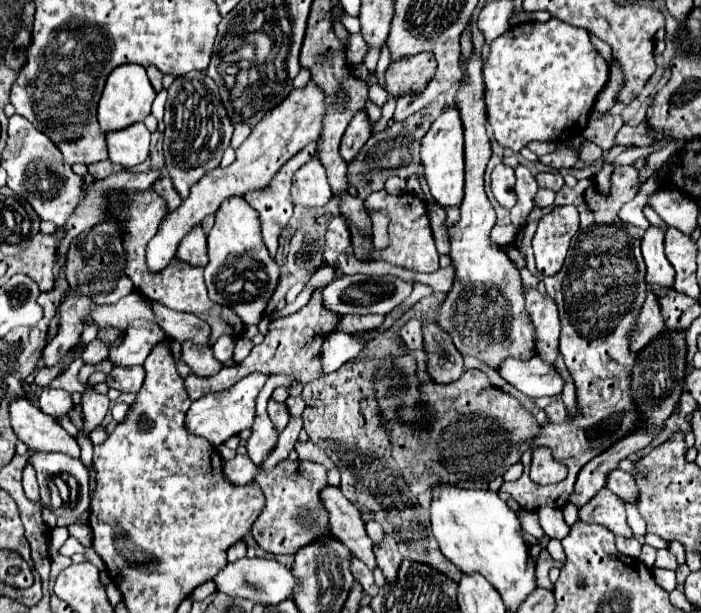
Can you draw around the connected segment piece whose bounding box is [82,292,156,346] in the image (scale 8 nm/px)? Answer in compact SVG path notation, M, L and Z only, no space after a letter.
M132 292L126 298L122 298L116 304L110 306L94 306L92 308L92 326L88 324L84 334L82 334L82 346L88 346L92 340L98 338L98 332L104 328L118 328L118 330L126 330L134 320L148 320L148 322L156 322L154 320L154 312L152 306L148 302L144 302L144 296L140 292Z

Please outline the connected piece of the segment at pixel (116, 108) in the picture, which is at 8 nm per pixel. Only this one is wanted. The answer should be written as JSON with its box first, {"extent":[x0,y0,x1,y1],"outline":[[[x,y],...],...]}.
{"extent":[98,64,156,132],"outline":[[[122,64],[110,72],[106,78],[106,86],[102,92],[102,98],[98,102],[98,122],[104,132],[110,130],[122,130],[134,122],[142,122],[150,114],[150,106],[156,98],[156,90],[152,88],[146,68],[142,64]]]}

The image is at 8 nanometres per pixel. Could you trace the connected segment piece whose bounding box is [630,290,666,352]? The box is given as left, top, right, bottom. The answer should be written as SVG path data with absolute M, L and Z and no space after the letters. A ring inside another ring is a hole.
M648 290L648 298L642 306L640 318L636 322L632 340L630 340L630 350L638 352L642 350L650 340L654 340L662 330L666 330L666 324L660 316L660 306L658 306L658 298Z

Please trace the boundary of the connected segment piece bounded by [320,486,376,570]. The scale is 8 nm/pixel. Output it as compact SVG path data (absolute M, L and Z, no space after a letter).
M328 486L320 492L322 508L328 512L328 526L336 538L340 538L356 558L360 558L370 570L376 566L372 554L372 540L364 530L358 508L340 492L340 488Z

